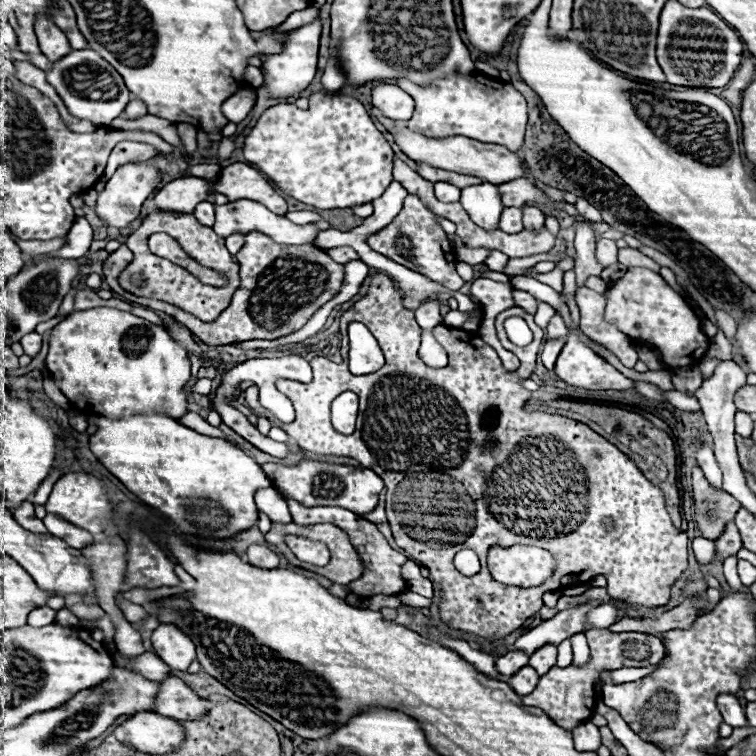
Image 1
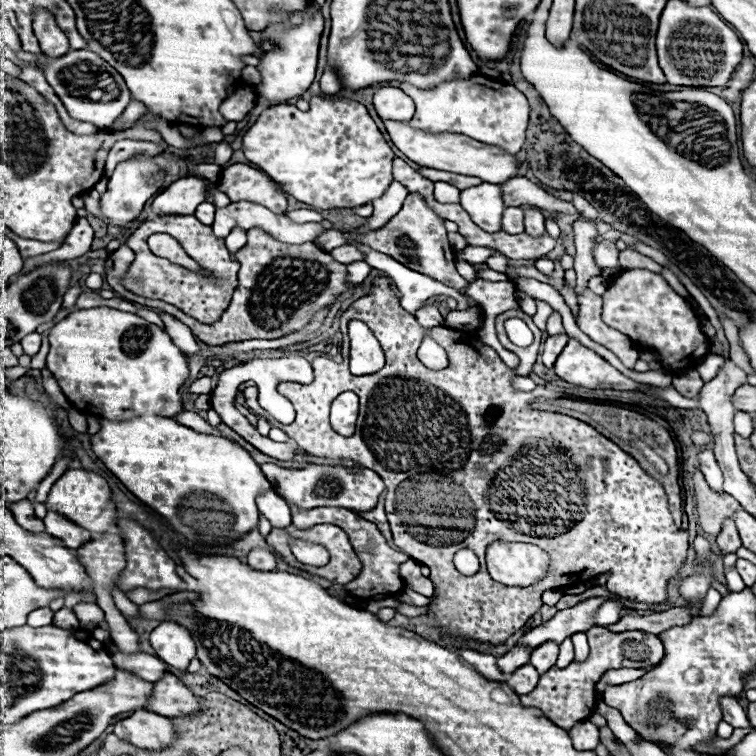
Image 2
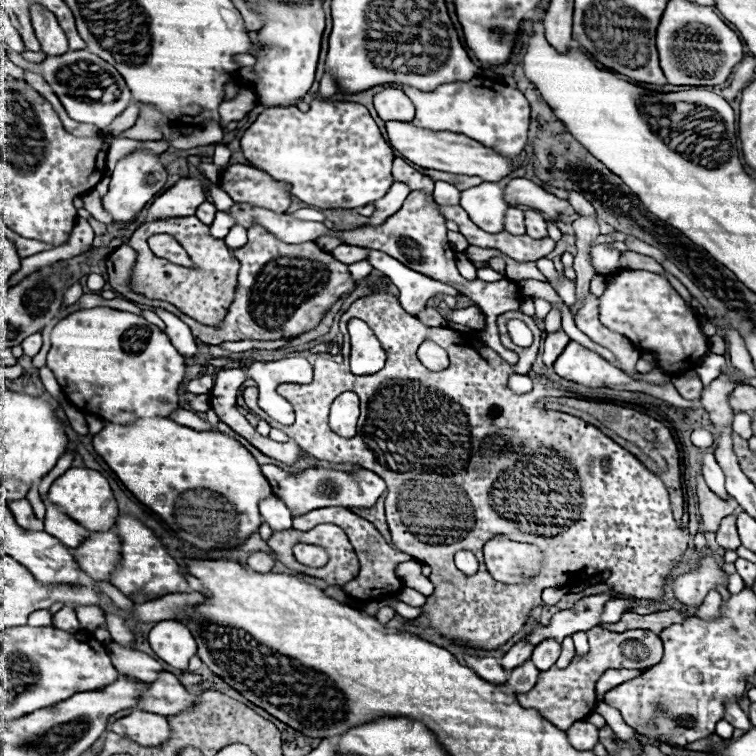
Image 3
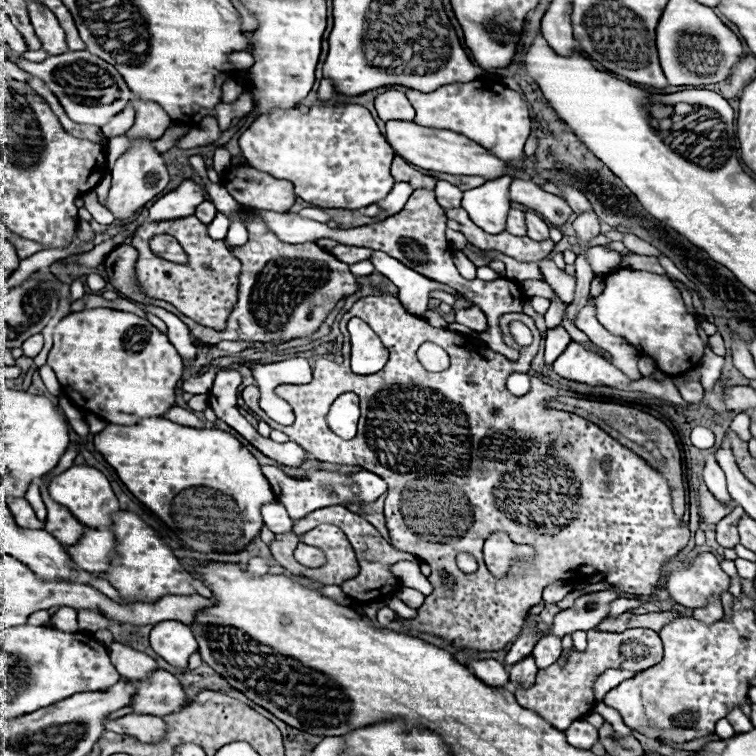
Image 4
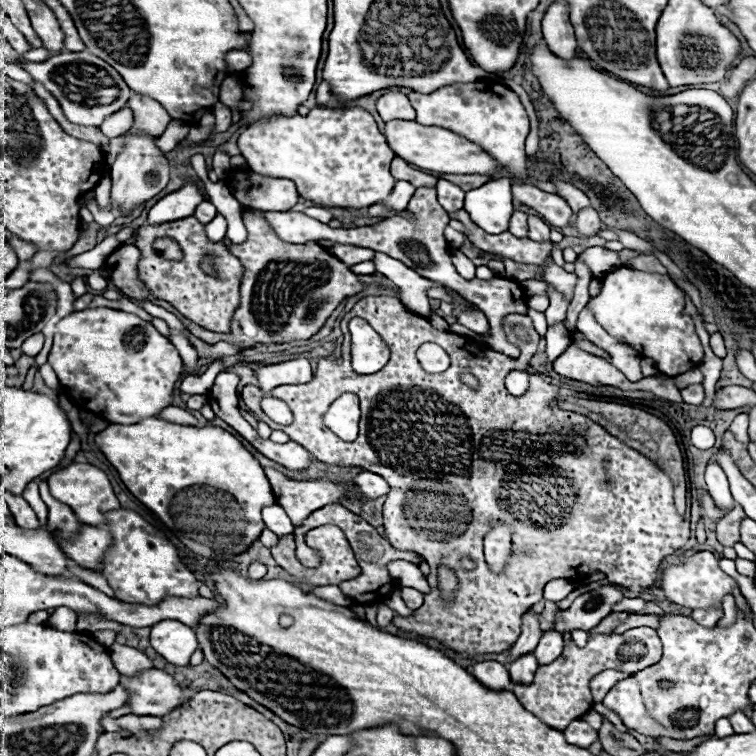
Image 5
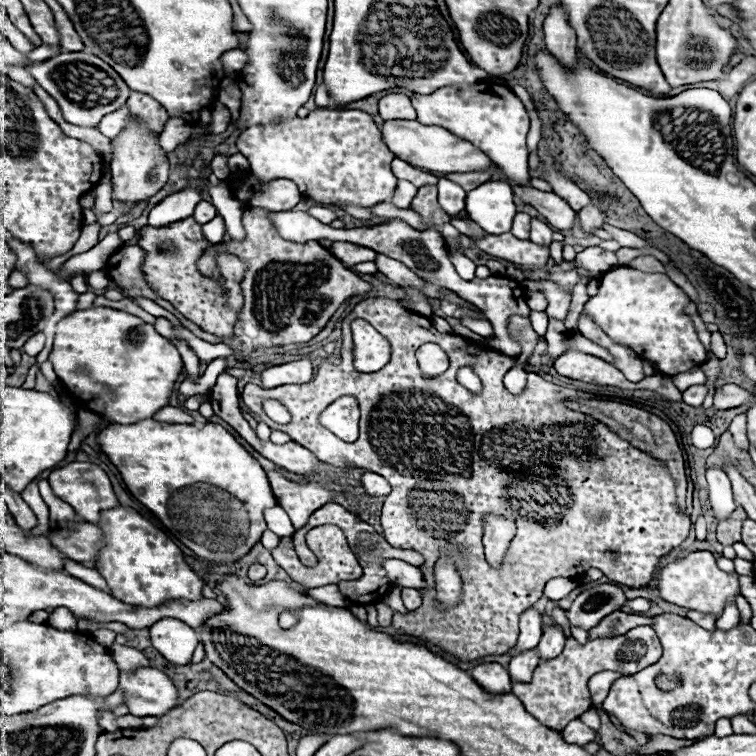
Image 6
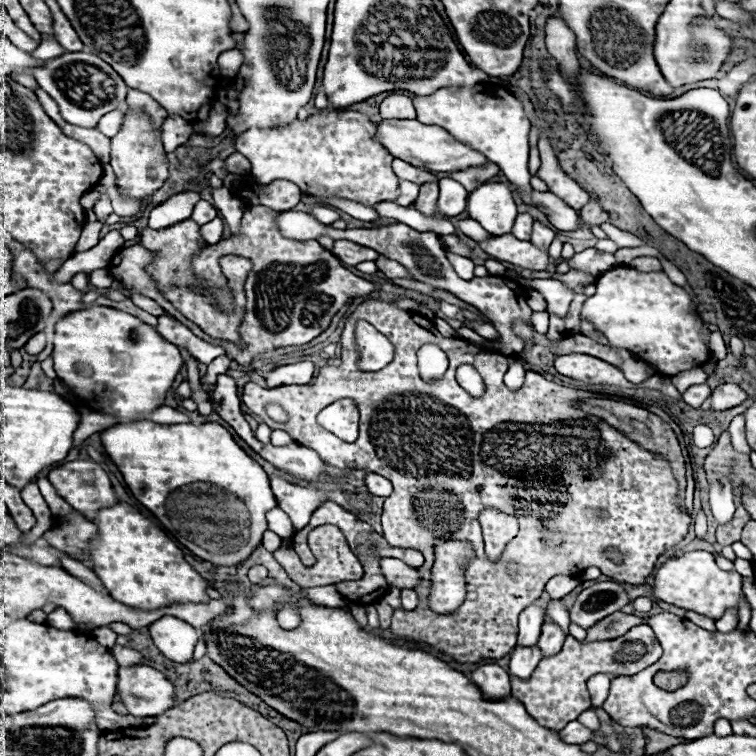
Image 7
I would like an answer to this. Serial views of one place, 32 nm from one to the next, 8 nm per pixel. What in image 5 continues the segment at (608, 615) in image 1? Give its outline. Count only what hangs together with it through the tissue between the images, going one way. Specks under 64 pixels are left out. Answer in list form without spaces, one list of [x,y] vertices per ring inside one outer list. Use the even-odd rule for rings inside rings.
[[[623,598],[618,604],[613,607],[613,612],[623,612],[628,610],[628,612],[640,612],[646,608],[646,600],[642,598]]]

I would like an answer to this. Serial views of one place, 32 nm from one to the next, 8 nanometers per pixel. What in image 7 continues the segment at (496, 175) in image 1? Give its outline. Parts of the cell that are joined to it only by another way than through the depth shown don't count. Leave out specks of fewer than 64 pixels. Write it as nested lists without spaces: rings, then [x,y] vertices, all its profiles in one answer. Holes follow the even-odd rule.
[[[394,118],[380,120],[376,124],[376,140],[394,158],[400,158],[412,166],[426,168],[432,172],[458,172],[458,170],[466,170],[470,166],[480,166],[488,162],[486,156],[480,156],[480,152],[464,144],[458,144],[458,140],[448,136],[448,132],[444,132],[442,128],[426,126],[426,124],[420,124],[418,120],[394,120]]]

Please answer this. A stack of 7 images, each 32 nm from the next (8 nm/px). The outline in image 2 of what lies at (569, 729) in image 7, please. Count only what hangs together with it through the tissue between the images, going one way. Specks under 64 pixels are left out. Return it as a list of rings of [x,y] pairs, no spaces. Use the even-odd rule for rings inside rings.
[[[582,720],[578,724],[574,724],[570,730],[570,740],[574,744],[576,750],[594,750],[598,746],[598,728],[594,724],[590,724],[588,720]]]

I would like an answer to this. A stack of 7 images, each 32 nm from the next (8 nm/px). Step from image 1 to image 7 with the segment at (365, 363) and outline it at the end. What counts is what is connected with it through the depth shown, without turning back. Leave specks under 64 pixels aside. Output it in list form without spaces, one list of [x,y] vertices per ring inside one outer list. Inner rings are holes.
[[[360,322],[356,326],[356,340],[362,370],[380,370],[392,362],[394,358],[392,342],[376,328],[372,328],[368,322]]]

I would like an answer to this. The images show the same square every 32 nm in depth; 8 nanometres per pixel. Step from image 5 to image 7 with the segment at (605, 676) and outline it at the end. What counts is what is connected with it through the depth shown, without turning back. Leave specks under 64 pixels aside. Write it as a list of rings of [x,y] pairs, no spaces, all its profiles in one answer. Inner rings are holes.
[[[596,674],[588,680],[588,692],[592,698],[592,706],[601,707],[608,697],[608,686],[614,676],[610,674]]]

